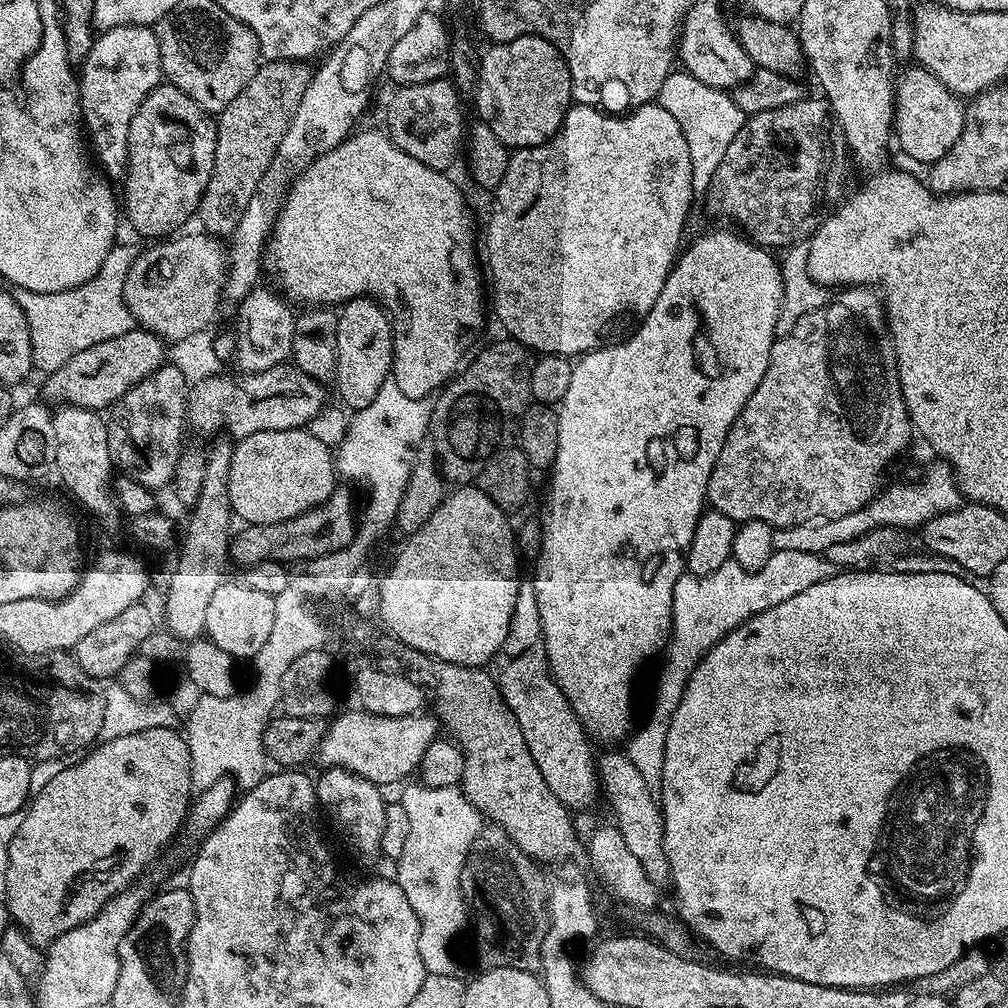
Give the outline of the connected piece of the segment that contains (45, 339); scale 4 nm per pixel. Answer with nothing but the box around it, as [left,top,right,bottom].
[15,242,137,373]

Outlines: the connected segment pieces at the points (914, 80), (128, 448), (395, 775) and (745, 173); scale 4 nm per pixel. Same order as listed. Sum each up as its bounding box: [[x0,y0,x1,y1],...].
[[894,66,965,166],[107,362,190,490],[318,710,438,786],[706,98,850,250]]

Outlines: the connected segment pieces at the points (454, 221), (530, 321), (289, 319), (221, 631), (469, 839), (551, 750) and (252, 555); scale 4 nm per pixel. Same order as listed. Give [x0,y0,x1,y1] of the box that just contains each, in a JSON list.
[[266,131,486,400],[488,102,692,358],[234,286,296,373],[204,582,276,661],[394,782,482,975],[494,578,601,810],[228,486,358,568]]

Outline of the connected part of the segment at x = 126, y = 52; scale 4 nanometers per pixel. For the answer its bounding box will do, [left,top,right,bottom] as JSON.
[78,24,162,177]

